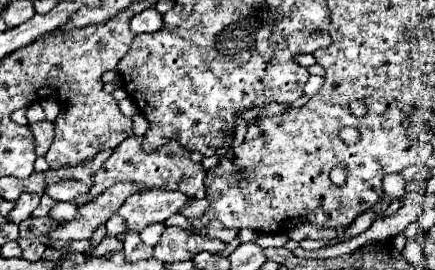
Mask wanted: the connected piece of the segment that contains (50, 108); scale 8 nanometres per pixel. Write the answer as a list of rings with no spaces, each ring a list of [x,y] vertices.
[[[42,98],[42,100],[40,100],[40,106],[44,108],[46,120],[56,120],[56,118],[58,118],[58,114],[60,114],[58,100],[54,100],[54,98]]]

